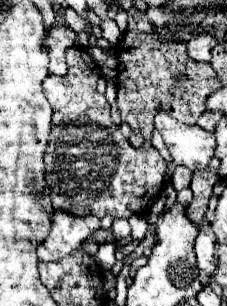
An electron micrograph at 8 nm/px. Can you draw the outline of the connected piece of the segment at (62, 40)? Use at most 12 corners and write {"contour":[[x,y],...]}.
{"contour":[[56,26],[44,44],[50,74],[68,72],[66,50],[76,44],[70,26]]}

